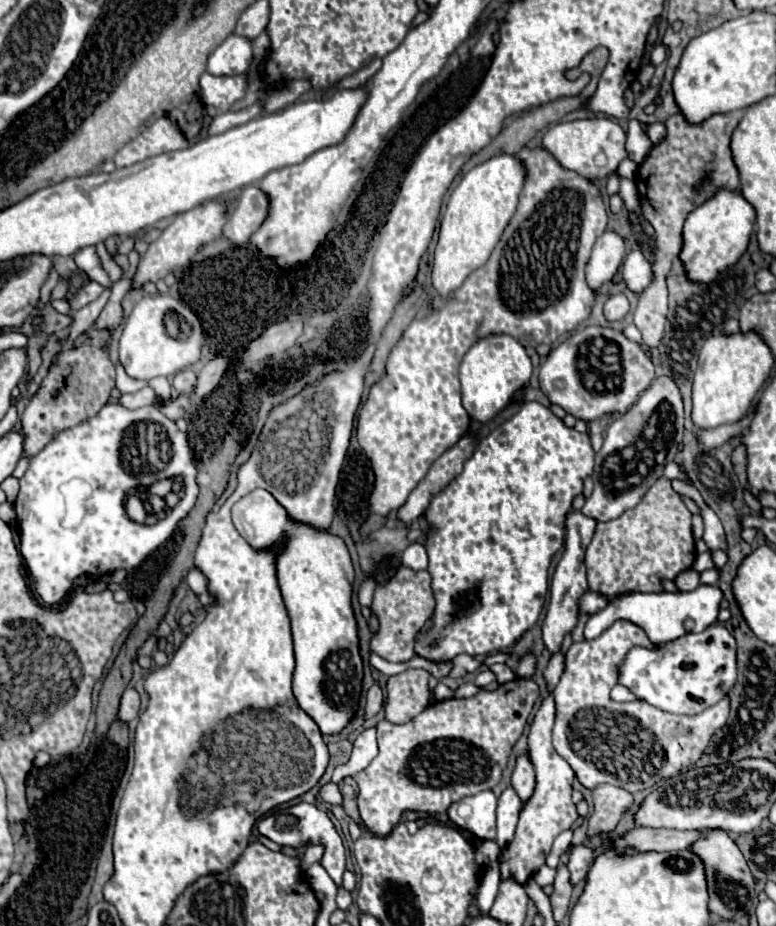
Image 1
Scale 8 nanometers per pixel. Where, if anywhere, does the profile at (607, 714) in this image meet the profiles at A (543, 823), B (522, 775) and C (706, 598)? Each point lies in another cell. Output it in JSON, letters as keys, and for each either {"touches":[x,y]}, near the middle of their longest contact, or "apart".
{"A":{"touches":[553,744]},"B":"apart","C":{"touches":[626,620]}}

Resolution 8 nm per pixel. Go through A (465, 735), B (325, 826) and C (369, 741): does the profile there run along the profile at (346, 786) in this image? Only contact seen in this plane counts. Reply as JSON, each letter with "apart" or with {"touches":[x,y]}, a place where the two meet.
{"A":{"touches":[356,803]},"B":"apart","C":{"touches":[344,777]}}

